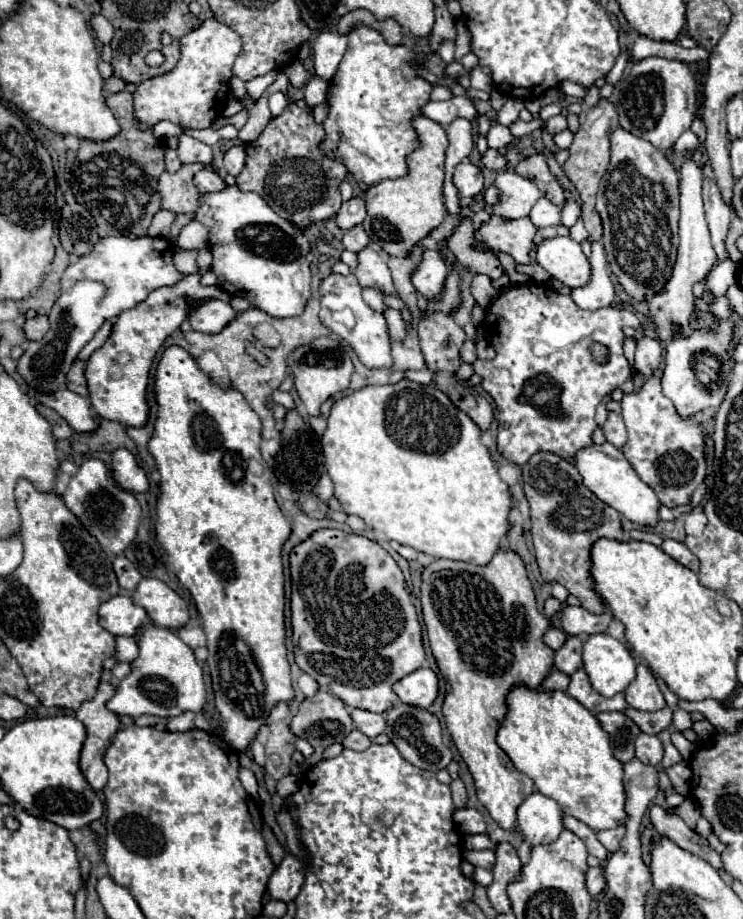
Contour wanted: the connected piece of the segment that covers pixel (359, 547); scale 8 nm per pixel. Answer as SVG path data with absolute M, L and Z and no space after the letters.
M320 529L290 551L290 579L290 623L298 667L312 675L324 691L344 701L348 709L360 707L384 713L396 707L400 699L392 691L392 685L404 675L420 669L424 663L422 629L396 561L378 543L362 535L338 529Z

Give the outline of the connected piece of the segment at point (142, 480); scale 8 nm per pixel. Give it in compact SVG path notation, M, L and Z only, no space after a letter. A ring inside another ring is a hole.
M116 449L112 453L112 477L114 481L132 493L142 493L148 489L148 479L144 471L136 465L134 455L128 449Z

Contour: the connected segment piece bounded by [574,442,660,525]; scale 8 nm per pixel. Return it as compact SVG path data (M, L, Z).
M605 442L602 445L584 447L576 453L574 465L582 475L584 487L588 487L598 499L606 505L614 507L622 517L640 525L656 525L658 523L658 499L656 493L636 475L632 465L623 453L612 444Z

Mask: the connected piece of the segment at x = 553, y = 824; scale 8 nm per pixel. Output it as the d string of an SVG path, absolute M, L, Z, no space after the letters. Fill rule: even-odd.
M534 791L518 807L518 827L528 845L548 845L562 833L562 809L550 797Z

